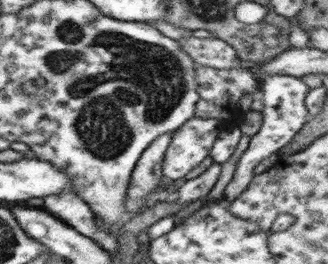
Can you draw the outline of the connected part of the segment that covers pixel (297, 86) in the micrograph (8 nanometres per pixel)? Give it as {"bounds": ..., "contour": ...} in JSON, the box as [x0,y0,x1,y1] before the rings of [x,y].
{"bounds":[223,74,310,202],"contour":[[[267,74],[260,86],[263,91],[263,122],[257,135],[251,137],[249,148],[243,152],[237,162],[232,180],[227,184],[223,198],[229,202],[235,200],[254,177],[255,166],[263,160],[276,159],[287,144],[302,130],[304,124],[309,120],[310,114],[305,107],[305,96],[309,92],[309,86],[301,79],[291,75]]]}

